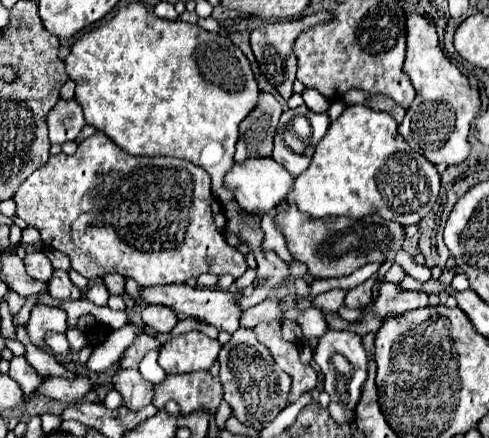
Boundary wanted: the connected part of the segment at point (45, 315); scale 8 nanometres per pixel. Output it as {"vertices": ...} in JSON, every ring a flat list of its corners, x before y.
{"vertices":[[44,303,34,305,32,309,32,317,26,325,28,329,28,337,32,337,32,345,40,345,40,349,44,349,46,353,52,353,52,349,48,349,48,345,44,345,44,335,46,331,66,331,66,313,62,309,56,307,48,307]]}

